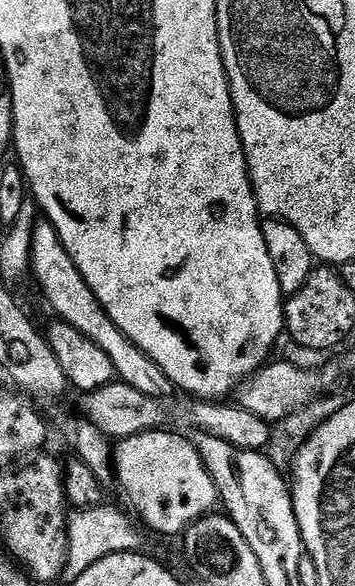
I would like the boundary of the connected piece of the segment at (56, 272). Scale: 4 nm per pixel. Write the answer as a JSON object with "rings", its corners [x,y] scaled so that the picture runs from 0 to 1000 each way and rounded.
{"rings":[[[132,377],[104,379],[96,386],[82,461],[87,471],[96,469],[127,514],[158,529],[155,543],[172,551],[194,551],[231,575],[287,596],[287,602],[299,602],[299,609],[315,618],[318,635],[332,642],[335,652],[389,664],[389,671],[425,681],[470,684],[490,672],[487,657],[468,637],[456,637],[456,630],[445,630],[445,623],[434,623],[434,616],[423,616],[411,602],[392,599],[304,544],[259,495],[242,486],[231,466],[208,452],[197,432],[186,432],[158,392]]]}

